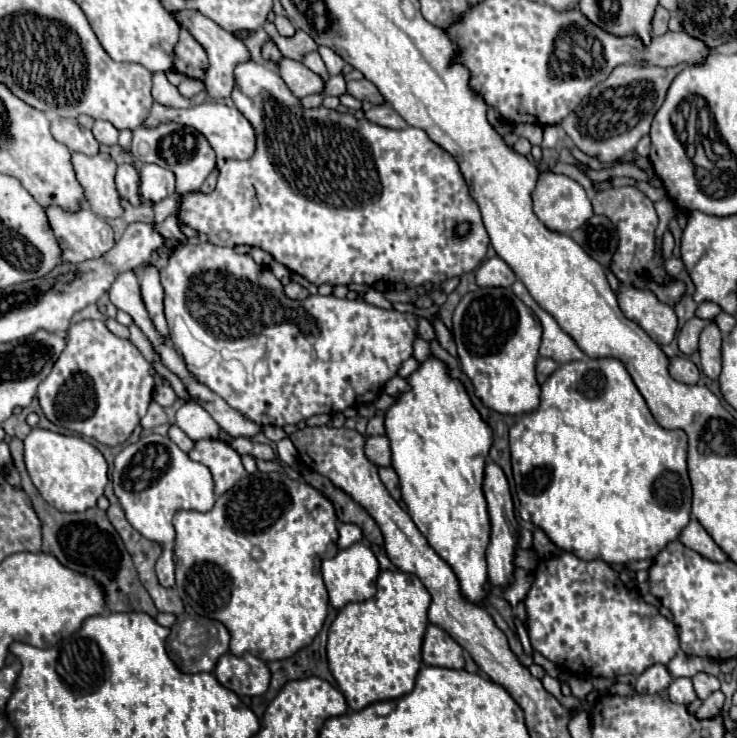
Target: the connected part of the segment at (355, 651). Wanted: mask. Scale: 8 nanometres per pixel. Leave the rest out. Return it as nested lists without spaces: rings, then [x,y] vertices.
[[[382,571],[376,581],[376,595],[362,603],[348,603],[340,609],[338,617],[330,625],[328,631],[328,667],[338,683],[338,689],[346,697],[350,709],[360,711],[370,703],[400,699],[414,689],[414,681],[418,669],[422,667],[422,639],[428,627],[428,607],[430,593],[424,583],[410,573],[404,571]]]

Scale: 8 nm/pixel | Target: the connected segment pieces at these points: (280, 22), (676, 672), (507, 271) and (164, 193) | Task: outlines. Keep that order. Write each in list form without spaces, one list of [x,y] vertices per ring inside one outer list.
[[[276,17],[276,19],[274,19],[274,25],[276,25],[276,29],[278,29],[278,33],[280,33],[282,37],[292,37],[292,35],[296,33],[294,25],[292,25],[286,17]]]
[[[678,651],[674,655],[674,659],[670,659],[670,663],[666,665],[670,675],[676,677],[694,677],[696,673],[704,671],[708,675],[718,677],[720,675],[720,665],[714,659],[702,659],[702,657],[690,657],[682,651]]]
[[[498,255],[486,259],[476,271],[478,287],[510,287],[514,281],[514,271]]]
[[[144,163],[140,171],[140,191],[146,201],[162,201],[174,195],[176,177],[172,171],[158,167],[154,163]]]

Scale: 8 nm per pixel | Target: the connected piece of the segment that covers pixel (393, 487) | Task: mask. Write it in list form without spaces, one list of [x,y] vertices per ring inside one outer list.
[[[380,467],[378,469],[378,475],[380,475],[380,481],[384,483],[384,487],[388,489],[388,493],[400,501],[400,483],[398,483],[398,475],[392,467]]]

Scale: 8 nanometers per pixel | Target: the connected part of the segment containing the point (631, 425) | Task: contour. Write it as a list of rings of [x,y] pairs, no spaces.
[[[604,357],[604,359],[582,359],[582,361],[572,361],[566,365],[560,365],[554,375],[542,385],[542,395],[540,395],[540,407],[532,413],[522,415],[516,425],[510,429],[510,453],[512,453],[512,471],[514,471],[514,483],[516,483],[516,495],[520,499],[520,505],[530,513],[532,523],[540,527],[550,541],[564,549],[570,551],[572,555],[578,555],[578,559],[602,559],[610,565],[620,565],[620,563],[630,563],[630,561],[640,561],[640,559],[650,559],[656,557],[658,551],[662,551],[668,543],[676,541],[682,529],[686,527],[690,519],[690,503],[692,503],[692,487],[686,471],[686,447],[688,447],[688,437],[680,429],[662,429],[656,419],[652,417],[642,393],[634,385],[630,373],[622,365],[622,361]]]

